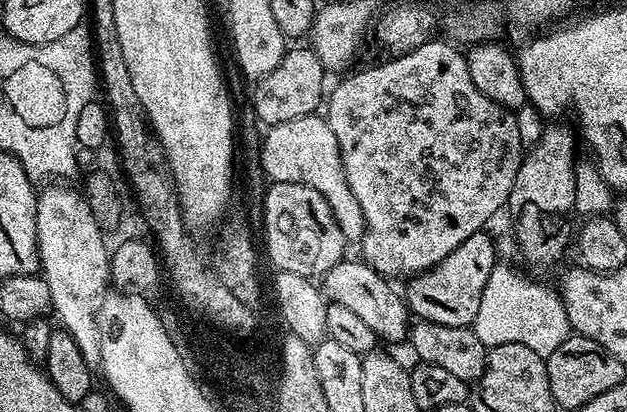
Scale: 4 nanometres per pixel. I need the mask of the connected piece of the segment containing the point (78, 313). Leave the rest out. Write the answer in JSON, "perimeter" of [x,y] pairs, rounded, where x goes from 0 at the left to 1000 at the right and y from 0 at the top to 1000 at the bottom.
{"perimeter":[[[77,447],[57,473],[57,590],[64,624],[62,663],[80,699],[83,731],[81,760],[89,762],[88,779],[112,816],[118,816],[118,835],[131,845],[131,864],[137,879],[158,891],[161,879],[163,825],[153,760],[159,745],[159,726],[166,721],[175,694],[175,597],[166,590],[163,541],[150,524],[140,483],[115,447]]]}

